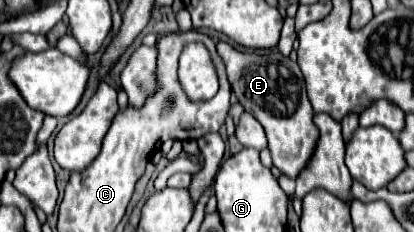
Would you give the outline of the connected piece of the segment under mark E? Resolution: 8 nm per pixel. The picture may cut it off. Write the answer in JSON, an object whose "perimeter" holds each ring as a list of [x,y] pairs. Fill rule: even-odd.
{"perimeter":[[[219,42],[217,52],[227,66],[227,78],[237,100],[265,128],[273,166],[285,176],[297,178],[311,160],[319,140],[319,130],[313,124],[313,108],[305,90],[305,78],[297,62],[281,56],[277,50],[263,56],[255,52],[239,52],[227,42]]]}

